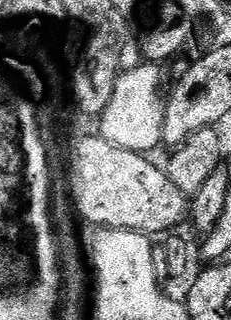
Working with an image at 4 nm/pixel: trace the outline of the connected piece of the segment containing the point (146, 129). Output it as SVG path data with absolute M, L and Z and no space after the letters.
M156 62L139 63L139 66L120 72L112 84L108 102L104 106L99 135L114 146L134 153L148 154L160 148L163 142L164 119L166 115L165 97L161 95L164 69Z

